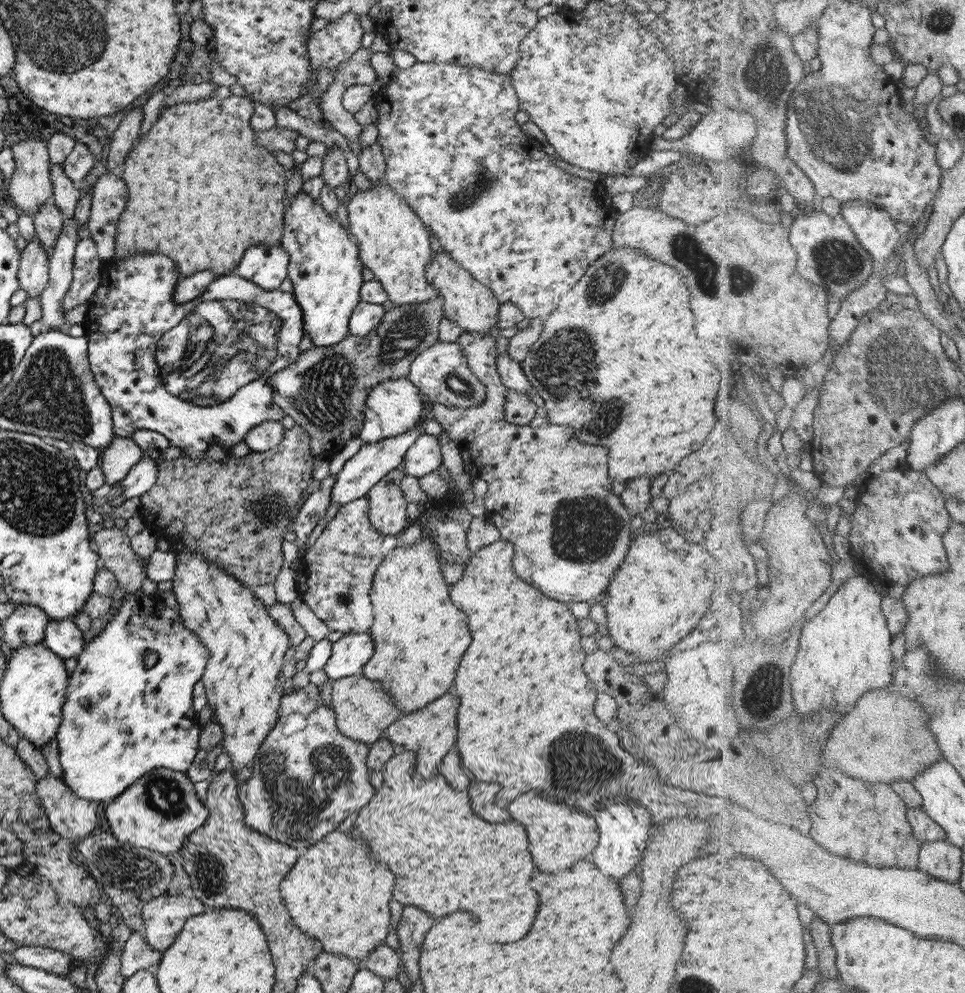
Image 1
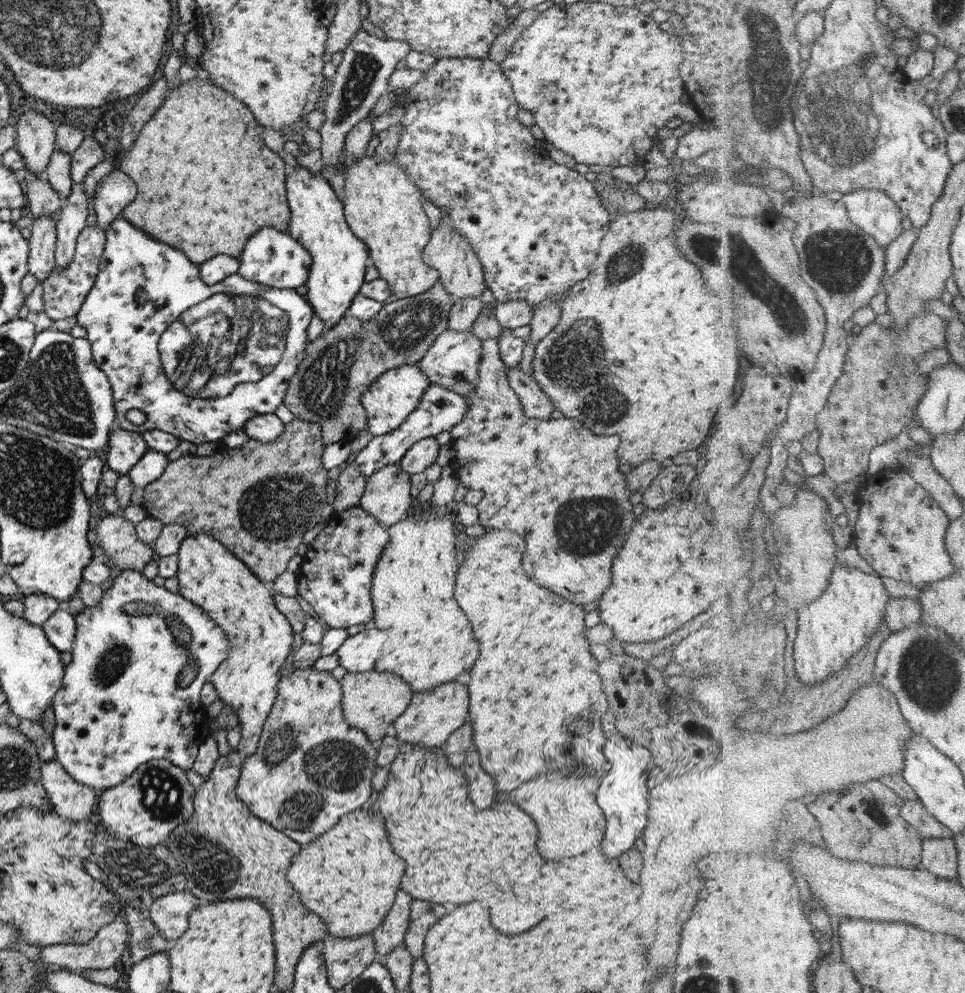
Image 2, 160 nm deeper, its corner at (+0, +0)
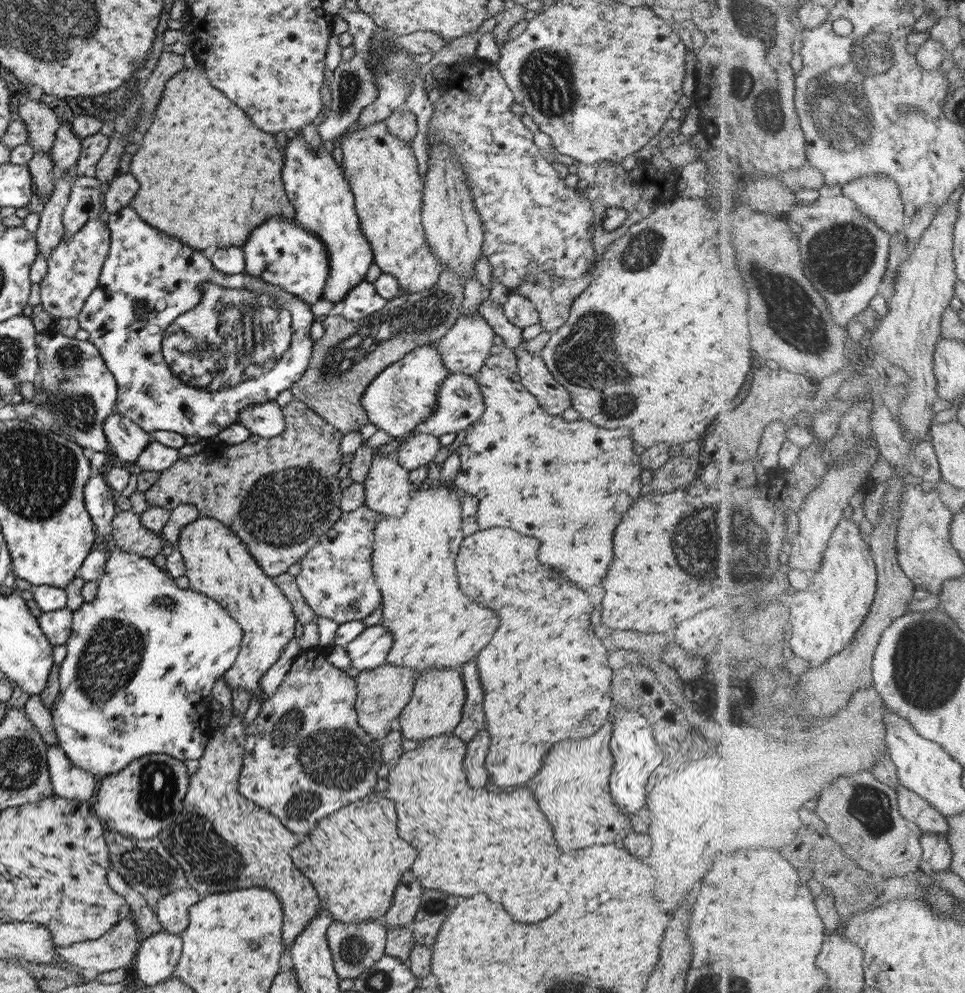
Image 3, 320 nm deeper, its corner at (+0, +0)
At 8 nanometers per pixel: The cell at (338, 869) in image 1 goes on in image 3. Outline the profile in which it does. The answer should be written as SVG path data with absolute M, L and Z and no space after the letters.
M373 790L363 798L346 804L345 806L338 808L335 812L324 816L315 823L315 826L304 837L300 838L300 841L295 845L295 848L291 848L289 858L291 858L293 868L299 869L301 874L311 882L311 886L314 887L317 896L320 898L320 904L323 906L322 908L325 908L325 910L329 912L332 921L344 922L347 924L365 920L380 921L385 913L387 913L387 910L392 903L395 887L397 887L397 884L400 882L401 874L411 866L411 862L413 862L413 858L415 858L415 848L409 848L407 844L403 844L403 840L397 836L395 824L397 824L397 816L395 816L394 802L389 800L384 795L384 792L378 793Z

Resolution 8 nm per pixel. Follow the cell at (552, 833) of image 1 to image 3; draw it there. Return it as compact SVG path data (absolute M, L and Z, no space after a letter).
M608 718L595 732L585 736L585 738L557 742L543 758L537 774L527 782L533 788L533 794L537 798L541 812L545 814L549 824L553 826L559 850L569 852L573 848L585 848L585 846L593 846L593 844L617 843L625 838L629 832L632 832L630 816L624 815L620 811L620 808L612 801L608 791L608 780L614 763L608 747L611 729L612 722Z

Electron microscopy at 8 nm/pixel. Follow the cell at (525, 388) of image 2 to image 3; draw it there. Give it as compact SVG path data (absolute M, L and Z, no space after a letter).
M524 341L513 351L519 383L535 398L539 407L551 416L560 416L562 412L570 409L569 394L551 377L538 353L527 352Z

